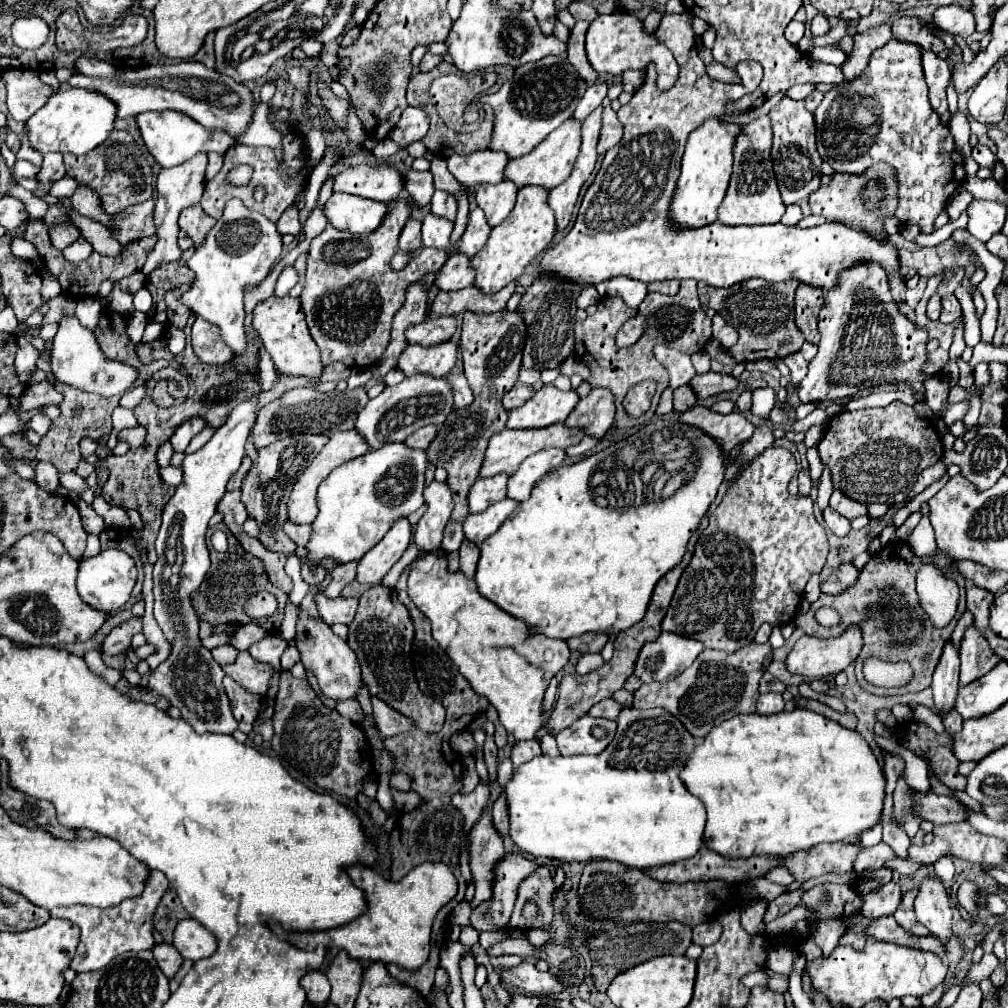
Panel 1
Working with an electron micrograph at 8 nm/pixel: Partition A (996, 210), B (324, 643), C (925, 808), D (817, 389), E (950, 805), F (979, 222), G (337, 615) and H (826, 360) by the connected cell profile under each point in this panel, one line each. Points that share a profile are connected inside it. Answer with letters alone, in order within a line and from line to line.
A F
B
C E
D H
G

